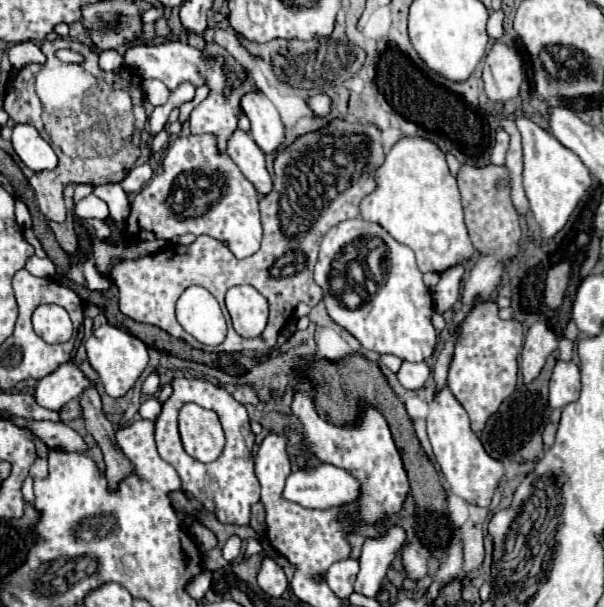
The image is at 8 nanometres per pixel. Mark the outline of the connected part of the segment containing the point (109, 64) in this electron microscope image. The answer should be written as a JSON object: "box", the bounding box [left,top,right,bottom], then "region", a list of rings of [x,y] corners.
{"box":[98,51,124,71],"region":[[[102,51],[98,65],[104,71],[120,71],[124,67],[124,57],[120,57],[118,51]]]}

